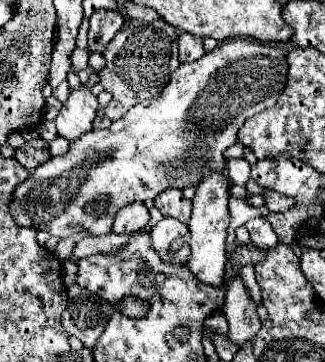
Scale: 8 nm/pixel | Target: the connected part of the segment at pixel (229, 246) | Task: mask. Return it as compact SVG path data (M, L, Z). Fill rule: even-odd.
M229 195L229 215L231 215L231 223L229 223L227 229L226 239L226 257L229 260L232 256L234 249L234 240L236 238L235 229L245 225L247 219L253 219L253 217L259 217L259 215L267 215L269 211L265 209L265 206L259 207L259 209L253 209L247 205L245 199L239 199L239 197L233 197Z

